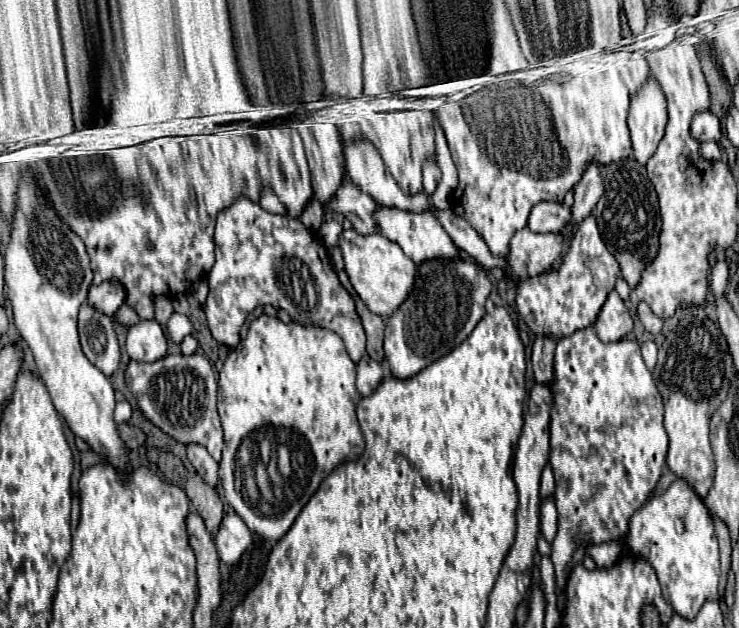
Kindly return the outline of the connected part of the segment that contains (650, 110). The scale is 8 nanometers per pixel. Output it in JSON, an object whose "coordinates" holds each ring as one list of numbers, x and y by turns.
{"coordinates":[[650,76,646,84,636,92,636,96,632,96,628,110,632,152,638,164,646,164,648,158,656,152,658,142,664,136,666,122,666,98,656,80,652,80]]}

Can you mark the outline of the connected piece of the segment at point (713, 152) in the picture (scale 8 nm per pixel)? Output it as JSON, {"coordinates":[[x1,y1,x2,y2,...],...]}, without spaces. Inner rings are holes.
{"coordinates":[[704,142,700,152,702,152,704,158,710,158,710,160,718,160,722,156,722,150,720,150,720,146,716,142]]}

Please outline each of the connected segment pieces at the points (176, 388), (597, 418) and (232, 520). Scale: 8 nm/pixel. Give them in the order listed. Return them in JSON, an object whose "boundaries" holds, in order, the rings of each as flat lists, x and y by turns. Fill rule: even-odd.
{"boundaries":[[[168,354,152,364,130,360,126,376,130,376,130,388,138,402,138,410,154,426,180,444,194,442,206,446,210,456,220,460,224,440,220,416,216,410,216,374,204,354]],[[582,328,572,336,564,336,554,350,554,378,548,382,548,388,552,392,550,464,556,478,554,500,560,514,558,534,552,540,552,562,560,590,566,586,564,568,580,544,602,544,628,536,628,520,646,502,660,480,666,464,668,436,662,426,662,398,642,360,636,340,622,338,604,344,592,328]],[[234,512,222,518,220,530,214,536,214,544,218,548,218,556,224,564,236,564,240,556,252,546,252,534,248,526]]]}

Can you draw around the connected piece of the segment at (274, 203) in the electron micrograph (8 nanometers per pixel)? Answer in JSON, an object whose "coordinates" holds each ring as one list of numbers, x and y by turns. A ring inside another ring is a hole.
{"coordinates":[[264,188,264,190,262,190,260,206,262,206,266,212,272,212,272,214,286,214,284,204,276,198,276,194,274,194,270,188]]}

